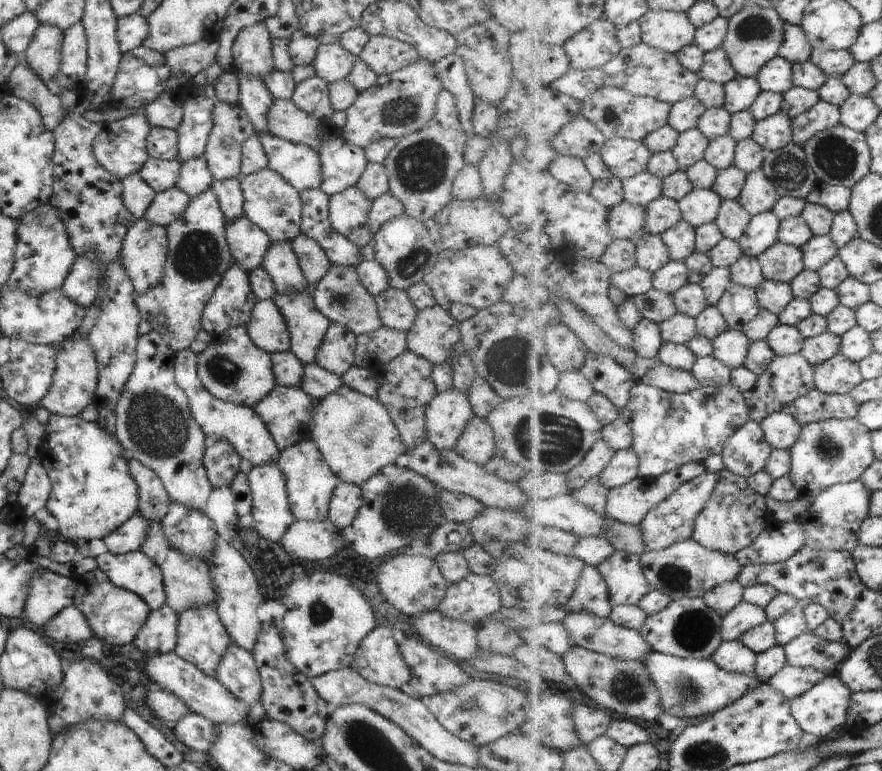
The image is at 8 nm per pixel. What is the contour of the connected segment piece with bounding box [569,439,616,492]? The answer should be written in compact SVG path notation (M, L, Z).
M600 440L594 449L588 454L583 464L580 464L576 470L570 472L570 488L572 491L584 488L590 483L592 478L598 478L604 473L604 470L610 466L616 450L608 440Z

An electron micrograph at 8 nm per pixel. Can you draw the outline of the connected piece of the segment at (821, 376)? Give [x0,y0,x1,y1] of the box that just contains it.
[816,353,864,395]

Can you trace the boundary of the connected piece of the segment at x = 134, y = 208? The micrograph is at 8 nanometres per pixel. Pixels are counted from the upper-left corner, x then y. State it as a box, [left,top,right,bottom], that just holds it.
[120,172,156,219]

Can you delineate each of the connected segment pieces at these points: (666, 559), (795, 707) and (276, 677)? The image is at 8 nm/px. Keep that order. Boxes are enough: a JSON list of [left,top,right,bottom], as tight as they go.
[[641,539,744,601],[791,674,854,738],[251,622,331,741]]

